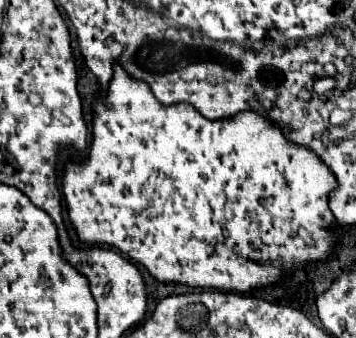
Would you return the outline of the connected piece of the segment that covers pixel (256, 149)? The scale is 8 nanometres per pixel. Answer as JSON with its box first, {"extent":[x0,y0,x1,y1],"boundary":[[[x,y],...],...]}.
{"extent":[63,65,337,291],"boundary":[[[115,65],[113,81],[109,83],[107,97],[99,99],[95,105],[95,117],[93,117],[93,143],[83,159],[73,159],[65,167],[63,175],[63,195],[67,201],[69,219],[77,229],[77,235],[81,241],[87,243],[107,243],[129,255],[133,261],[145,265],[149,273],[157,281],[177,281],[191,287],[215,287],[225,291],[249,291],[251,287],[263,287],[271,285],[281,277],[281,269],[289,271],[297,267],[297,261],[321,261],[327,259],[333,251],[335,237],[329,231],[329,225],[333,221],[333,213],[327,205],[327,195],[331,189],[337,187],[337,181],[333,173],[323,165],[315,153],[311,153],[305,147],[299,147],[295,143],[289,143],[277,125],[273,125],[269,119],[261,117],[259,113],[247,111],[239,113],[231,119],[223,121],[209,121],[205,119],[193,105],[179,103],[179,105],[161,105],[151,89],[147,89],[145,81],[131,79],[119,65]]]}

